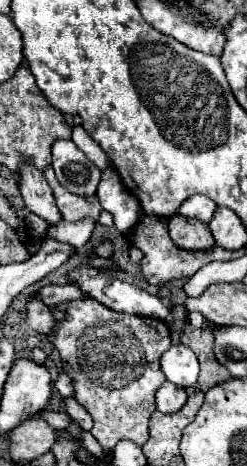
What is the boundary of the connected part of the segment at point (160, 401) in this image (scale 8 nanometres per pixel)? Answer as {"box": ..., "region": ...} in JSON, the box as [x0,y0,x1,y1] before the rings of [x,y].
{"box":[157,382,187,414],"region":[[[165,382],[157,390],[157,410],[163,414],[173,414],[187,402],[187,392],[171,382]]]}

